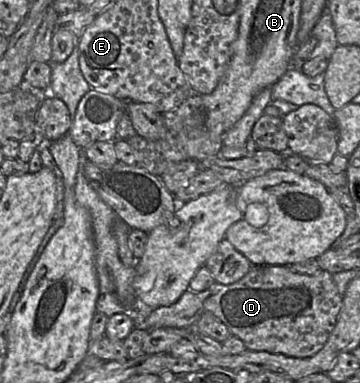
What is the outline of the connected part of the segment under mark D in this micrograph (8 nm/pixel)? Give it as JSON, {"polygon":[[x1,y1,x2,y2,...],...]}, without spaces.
{"polygon":[[253,266,239,281,223,285,214,283,202,292,187,290,172,305,154,309,145,320,145,329,162,327,186,328,196,324,206,312,215,315,231,335,241,339,249,351,265,351,294,358,308,358,319,352,333,331,341,309,343,296,339,294,332,274,319,271,314,275,293,272,289,266]]}

